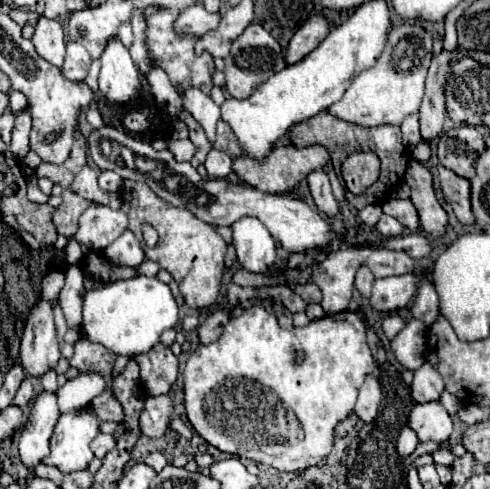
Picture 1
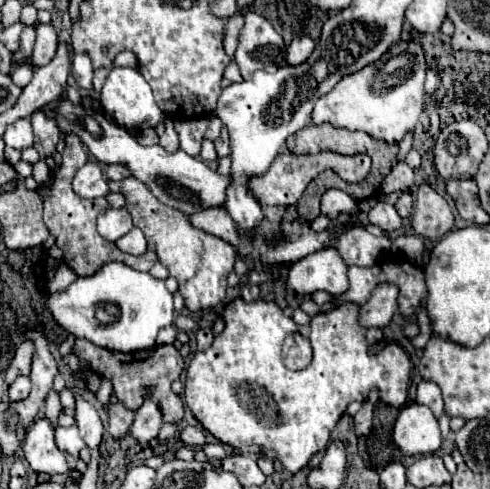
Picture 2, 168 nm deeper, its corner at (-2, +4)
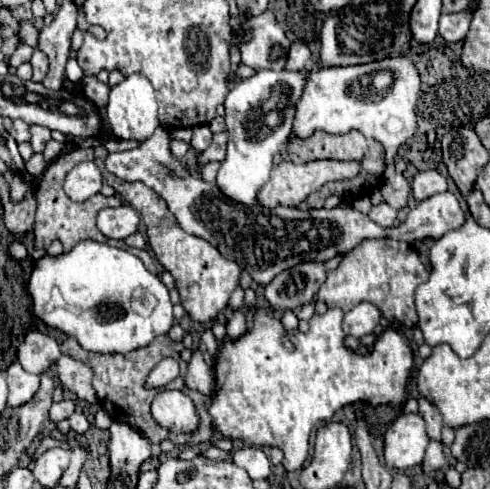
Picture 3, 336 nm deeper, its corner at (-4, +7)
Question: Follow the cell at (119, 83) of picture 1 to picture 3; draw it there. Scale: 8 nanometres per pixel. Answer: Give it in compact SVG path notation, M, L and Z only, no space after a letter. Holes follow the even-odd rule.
M134 73L124 77L118 85L114 85L110 89L110 99L106 105L108 113L108 123L112 133L118 139L136 139L136 141L146 141L154 129L160 125L158 121L158 103L156 103L156 93L152 89L152 83L148 81L148 77Z

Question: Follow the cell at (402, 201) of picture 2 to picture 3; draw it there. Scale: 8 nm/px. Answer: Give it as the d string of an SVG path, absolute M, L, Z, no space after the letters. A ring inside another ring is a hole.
M388 173L386 175L386 181L382 185L382 195L390 207L394 207L394 209L406 207L410 193L412 193L412 187L404 179L404 175L400 175L400 173Z

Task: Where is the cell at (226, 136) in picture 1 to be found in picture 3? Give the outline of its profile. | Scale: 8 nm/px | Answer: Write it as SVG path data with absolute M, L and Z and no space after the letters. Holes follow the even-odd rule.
M224 131L216 133L214 139L212 139L212 145L204 153L200 153L200 157L198 157L200 165L204 165L208 161L224 161L224 157L226 157L226 139L228 139L228 133L224 133Z

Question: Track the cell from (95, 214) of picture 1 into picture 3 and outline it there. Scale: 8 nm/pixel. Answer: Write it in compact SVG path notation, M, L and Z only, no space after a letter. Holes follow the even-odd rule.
M130 205L120 207L108 207L98 213L98 229L108 239L126 239L138 229L138 213Z

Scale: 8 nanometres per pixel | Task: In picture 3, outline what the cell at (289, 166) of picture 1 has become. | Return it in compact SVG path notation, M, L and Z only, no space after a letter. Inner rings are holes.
M324 159L324 161L308 161L304 165L296 165L292 161L282 161L278 163L272 173L268 183L258 191L258 201L264 207L278 207L278 205L288 205L296 207L300 201L304 201L312 191L320 189L328 181L342 181L342 179L352 179L360 173L362 165L358 161L334 161L334 159Z

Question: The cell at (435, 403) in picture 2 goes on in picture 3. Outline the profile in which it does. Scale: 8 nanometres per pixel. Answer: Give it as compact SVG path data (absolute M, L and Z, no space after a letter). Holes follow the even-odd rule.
M420 397L418 403L420 403L420 413L422 413L422 417L426 419L426 429L428 429L430 439L440 439L440 431L442 431L442 427L444 427L442 417L440 417L440 411L438 411L436 405L432 405L432 401L428 401L426 397Z

